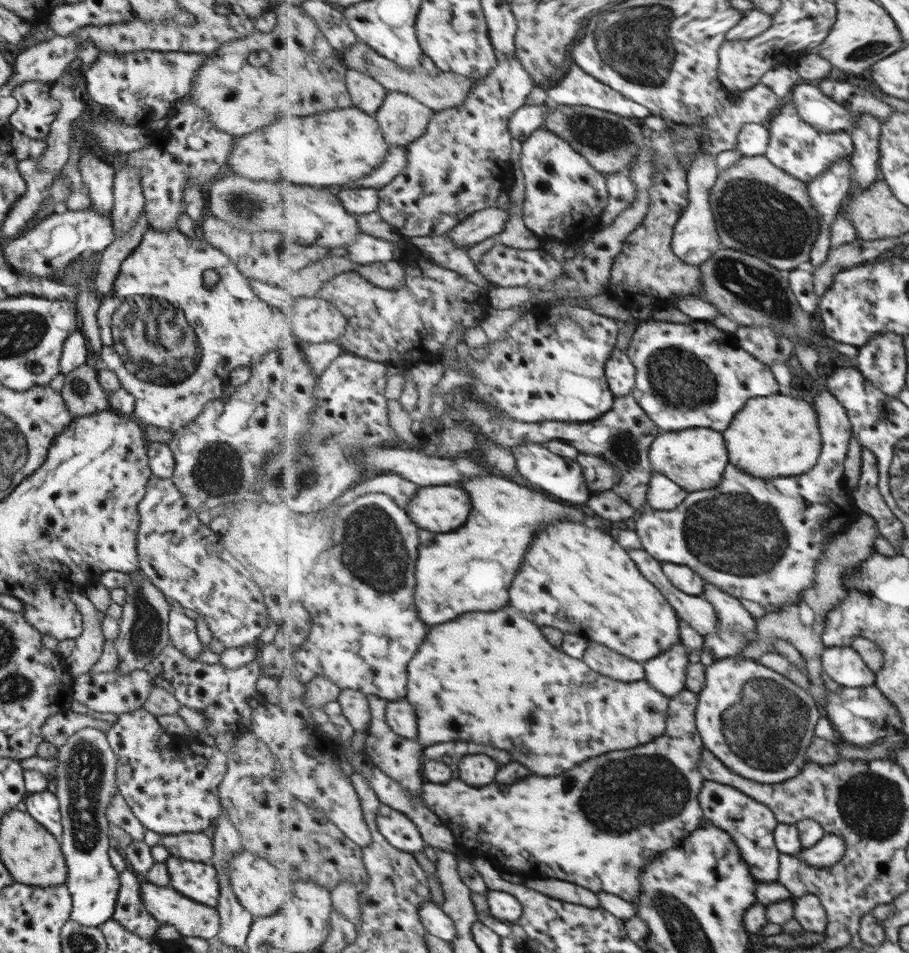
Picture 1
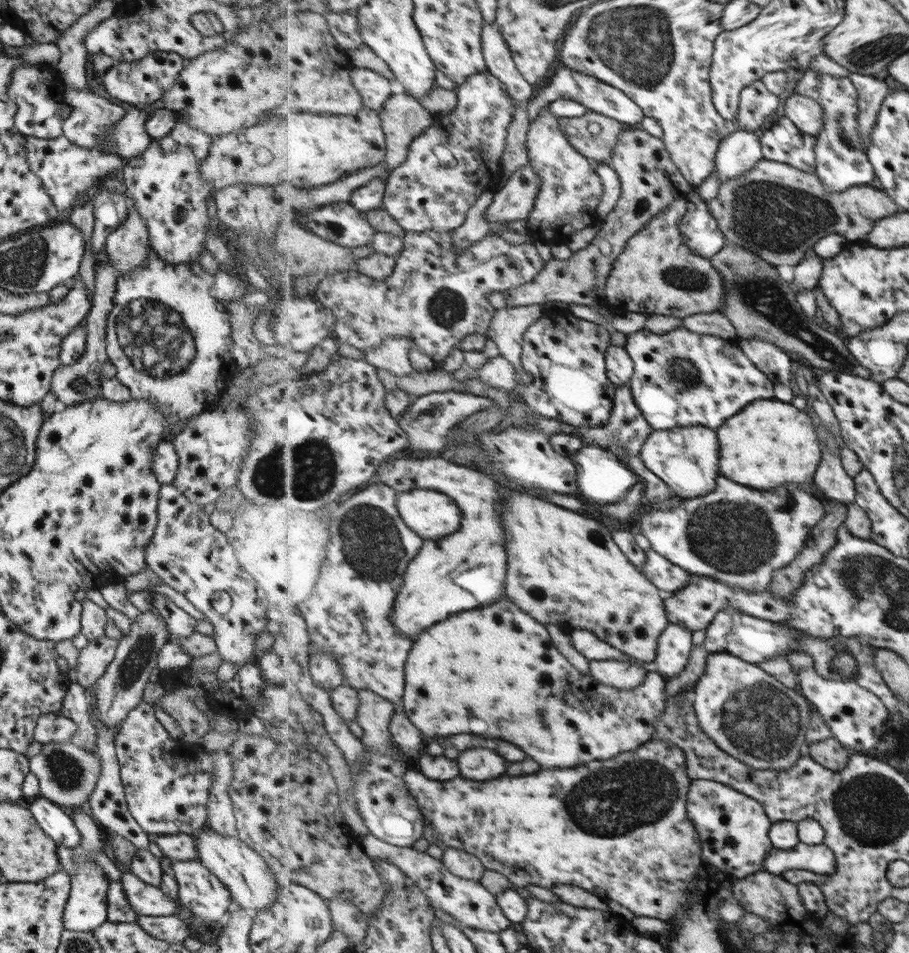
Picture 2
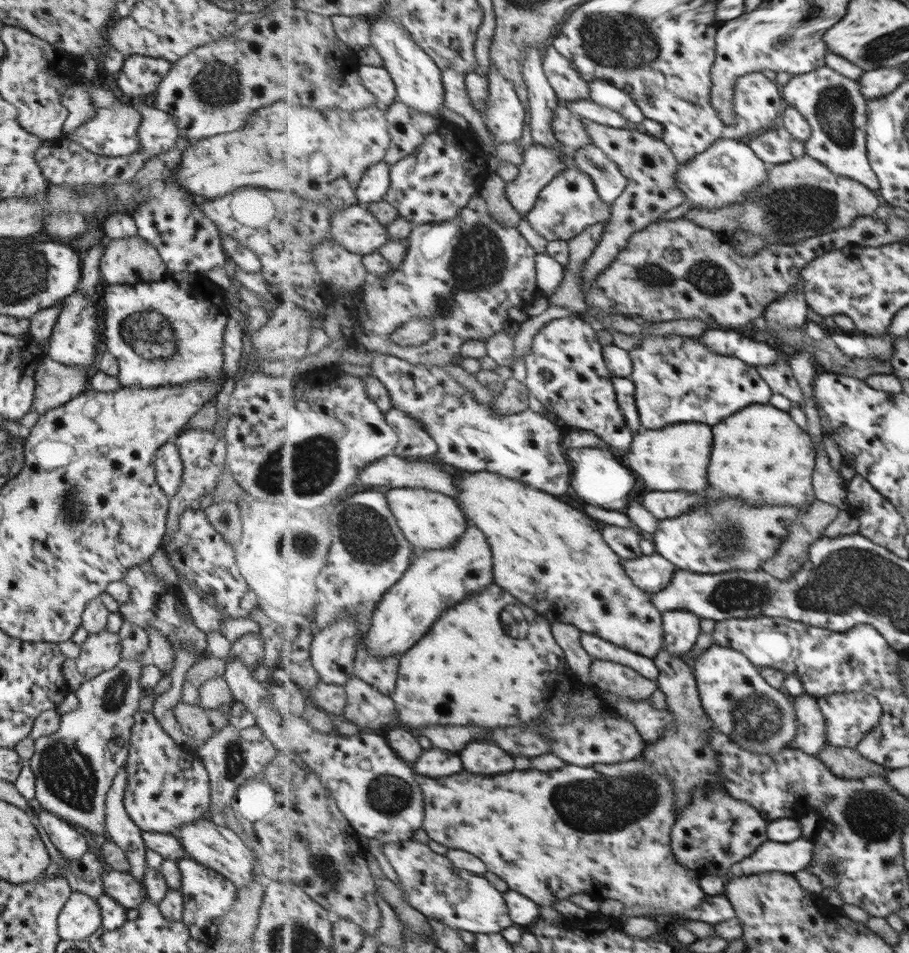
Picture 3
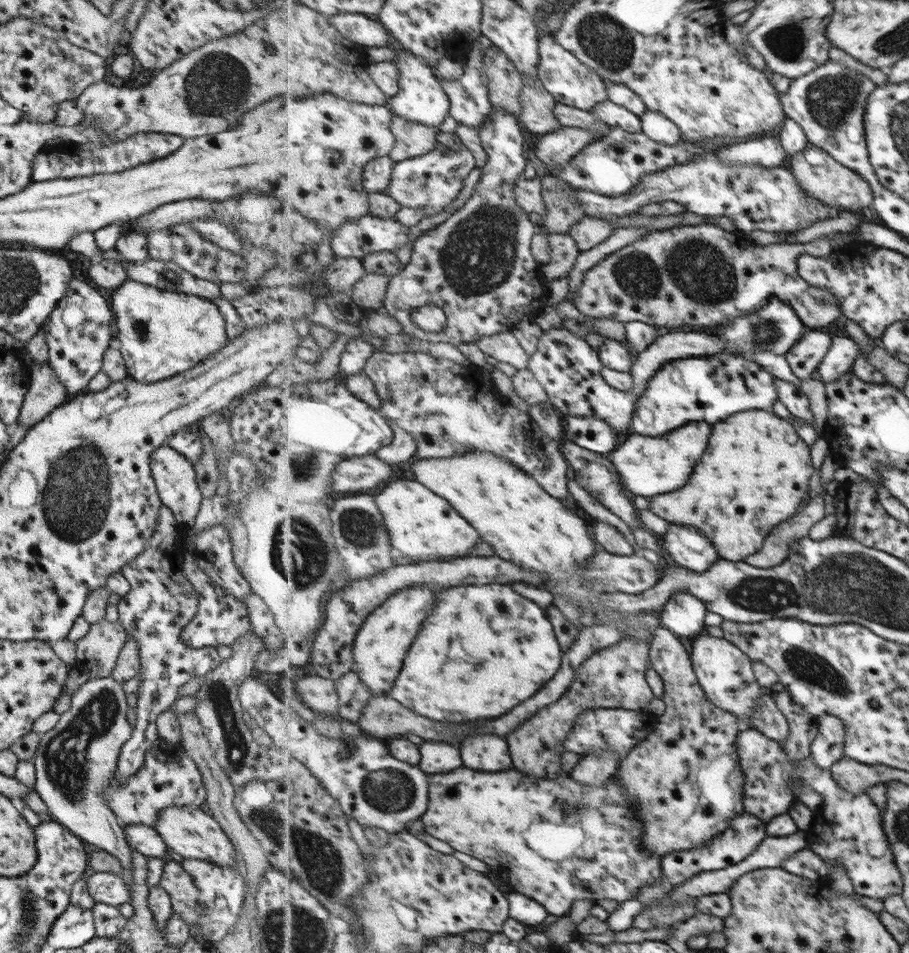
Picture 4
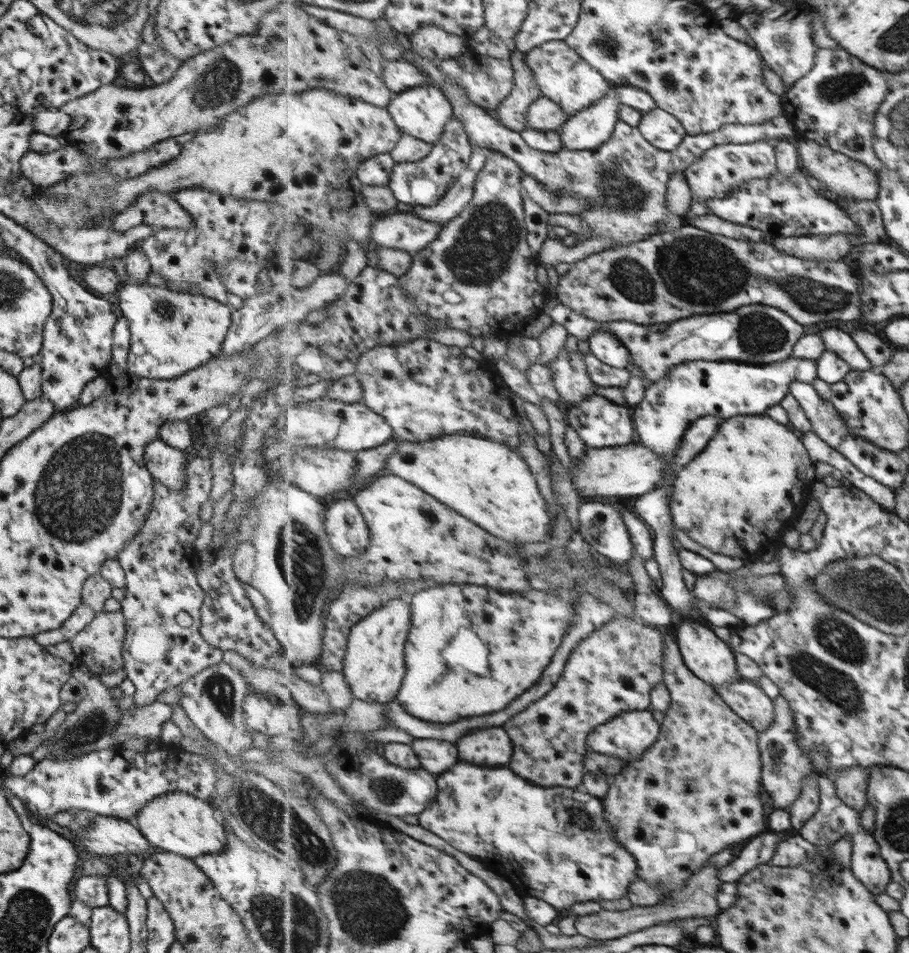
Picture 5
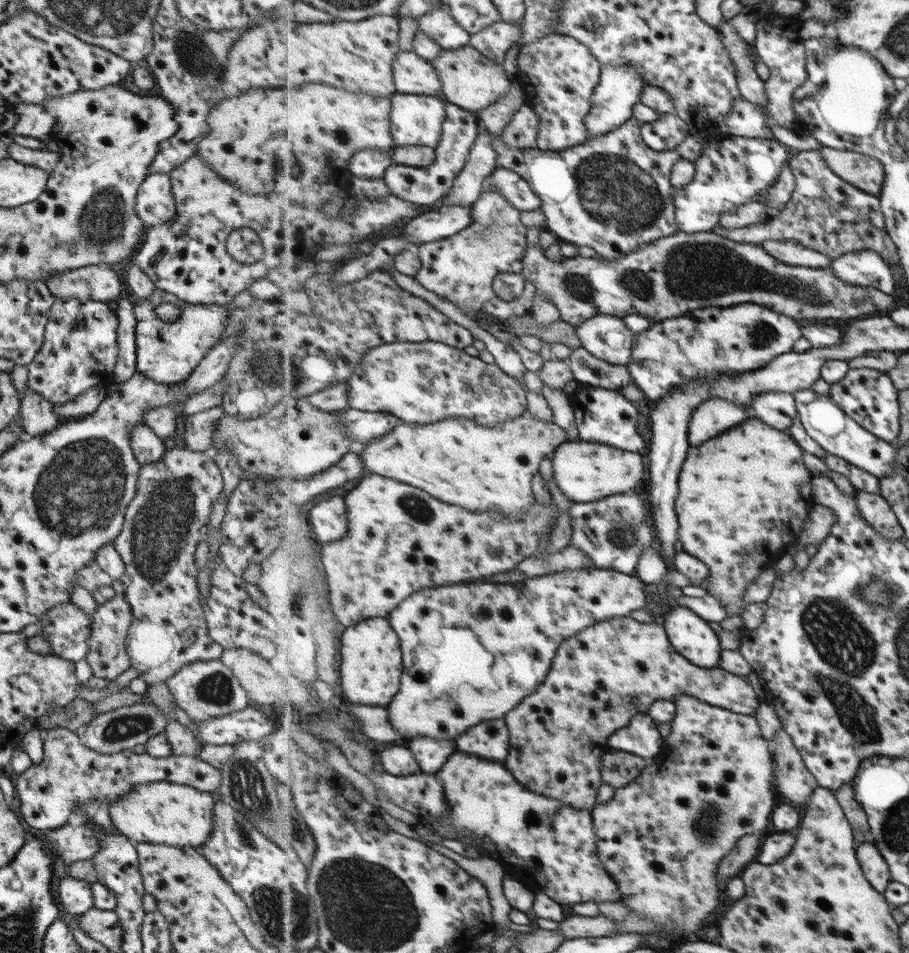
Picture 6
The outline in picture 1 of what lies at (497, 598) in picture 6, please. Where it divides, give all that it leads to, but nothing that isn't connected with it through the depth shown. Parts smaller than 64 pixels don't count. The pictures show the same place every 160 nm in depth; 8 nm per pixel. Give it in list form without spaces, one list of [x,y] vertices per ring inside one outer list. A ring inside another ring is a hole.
[[[511,604],[497,612],[489,612],[489,614],[487,612],[469,612],[459,616],[457,620],[447,622],[447,624],[433,625],[431,638],[427,638],[427,642],[422,644],[422,648],[419,649],[414,660],[410,662],[409,674],[406,699],[414,706],[415,712],[418,714],[419,734],[417,740],[424,748],[455,740],[493,746],[510,752],[513,760],[524,764],[535,775],[559,776],[593,756],[601,756],[601,754],[613,752],[613,750],[634,749],[667,734],[670,714],[670,698],[668,696],[659,692],[647,679],[623,682],[596,672],[583,659],[573,658],[565,651],[553,646],[550,639],[543,634],[542,627],[536,622],[531,622],[531,619],[525,618],[523,612]]]

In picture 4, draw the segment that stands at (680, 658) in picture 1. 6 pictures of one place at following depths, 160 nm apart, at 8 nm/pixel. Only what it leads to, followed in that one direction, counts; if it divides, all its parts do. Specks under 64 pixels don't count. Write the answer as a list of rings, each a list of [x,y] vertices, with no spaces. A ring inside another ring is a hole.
[[[678,592],[659,613],[662,628],[668,628],[680,639],[697,639],[706,629],[707,606],[690,592]]]

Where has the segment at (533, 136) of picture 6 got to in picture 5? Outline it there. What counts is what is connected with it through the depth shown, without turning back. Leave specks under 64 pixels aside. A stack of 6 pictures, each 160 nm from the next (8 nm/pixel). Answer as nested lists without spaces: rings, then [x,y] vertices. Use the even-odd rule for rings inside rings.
[[[543,96],[530,106],[527,129],[560,132],[568,119],[568,112],[560,104]]]

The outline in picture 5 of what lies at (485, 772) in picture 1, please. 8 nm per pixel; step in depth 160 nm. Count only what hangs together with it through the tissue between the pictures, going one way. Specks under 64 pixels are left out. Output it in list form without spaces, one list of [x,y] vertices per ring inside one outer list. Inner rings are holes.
[[[502,726],[473,730],[457,744],[459,756],[481,766],[509,766],[514,756],[514,743]]]

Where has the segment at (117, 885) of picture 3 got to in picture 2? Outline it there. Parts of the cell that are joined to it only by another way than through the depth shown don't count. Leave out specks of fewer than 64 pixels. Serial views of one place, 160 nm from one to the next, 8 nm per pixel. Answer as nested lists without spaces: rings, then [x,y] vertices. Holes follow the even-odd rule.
[[[129,872],[121,874],[121,879],[117,882],[121,884],[128,905],[139,916],[169,916],[180,912],[178,900],[166,897],[158,888],[142,882]]]

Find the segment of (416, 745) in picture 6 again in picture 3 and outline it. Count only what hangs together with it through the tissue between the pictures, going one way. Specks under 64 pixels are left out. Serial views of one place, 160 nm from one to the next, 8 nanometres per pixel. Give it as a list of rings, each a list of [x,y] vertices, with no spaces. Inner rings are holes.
[[[433,748],[427,752],[424,751],[422,757],[414,763],[414,770],[430,778],[441,778],[441,776],[451,776],[461,772],[463,762],[453,752]]]

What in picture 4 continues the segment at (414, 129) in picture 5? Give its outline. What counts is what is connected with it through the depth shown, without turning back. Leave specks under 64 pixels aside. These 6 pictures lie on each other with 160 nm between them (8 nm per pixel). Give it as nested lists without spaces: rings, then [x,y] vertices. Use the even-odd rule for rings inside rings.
[[[401,46],[393,47],[393,49],[396,53],[394,63],[400,70],[400,89],[392,97],[393,113],[418,122],[417,124],[423,124],[423,126],[439,130],[441,124],[445,122],[445,118],[451,115],[452,102],[440,78],[437,76],[437,72],[415,53],[403,49]]]

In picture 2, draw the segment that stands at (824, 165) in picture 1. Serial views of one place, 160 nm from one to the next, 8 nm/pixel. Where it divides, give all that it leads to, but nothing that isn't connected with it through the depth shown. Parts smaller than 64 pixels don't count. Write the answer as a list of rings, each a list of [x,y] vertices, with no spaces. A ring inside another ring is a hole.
[[[783,115],[777,125],[761,135],[765,159],[787,163],[799,170],[816,172],[816,136],[800,131],[787,115]]]

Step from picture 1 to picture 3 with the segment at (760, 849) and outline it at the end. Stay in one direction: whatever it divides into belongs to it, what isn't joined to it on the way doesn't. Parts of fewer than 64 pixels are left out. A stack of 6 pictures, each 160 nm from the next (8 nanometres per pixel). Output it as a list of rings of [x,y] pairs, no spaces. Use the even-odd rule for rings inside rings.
[[[698,786],[694,788],[687,810],[683,811],[673,827],[671,848],[687,870],[695,870],[701,877],[725,876],[731,873],[735,864],[746,860],[770,841],[769,826],[770,821],[759,810],[755,810],[751,803],[736,799],[721,789]]]

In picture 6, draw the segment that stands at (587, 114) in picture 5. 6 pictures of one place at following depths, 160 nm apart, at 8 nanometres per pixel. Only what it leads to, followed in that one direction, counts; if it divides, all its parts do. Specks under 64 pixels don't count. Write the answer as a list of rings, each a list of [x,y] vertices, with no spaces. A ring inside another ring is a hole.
[[[612,64],[602,65],[601,81],[594,92],[593,106],[586,116],[588,138],[603,136],[611,133],[630,120],[634,114],[634,108],[641,100],[643,87],[646,84],[642,74],[632,66],[613,66]]]

